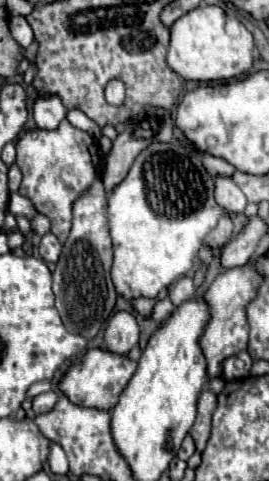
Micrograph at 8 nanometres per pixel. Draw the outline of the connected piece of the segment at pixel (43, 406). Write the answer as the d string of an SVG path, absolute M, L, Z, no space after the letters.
M53 390L43 392L43 394L39 394L39 396L33 398L33 412L35 412L35 414L49 412L49 410L55 406L55 402L57 402L57 394L55 394Z

